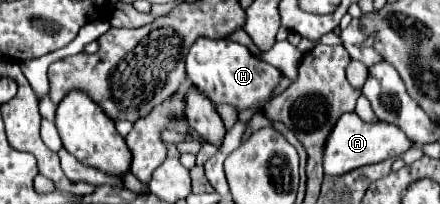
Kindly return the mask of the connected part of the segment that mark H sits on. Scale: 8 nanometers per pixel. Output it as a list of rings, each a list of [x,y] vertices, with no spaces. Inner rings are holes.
[[[197,37],[185,57],[187,79],[193,87],[203,93],[213,105],[235,105],[237,111],[255,109],[263,111],[265,103],[273,99],[275,89],[281,81],[281,71],[273,65],[257,59],[245,45],[231,39],[209,39]]]

